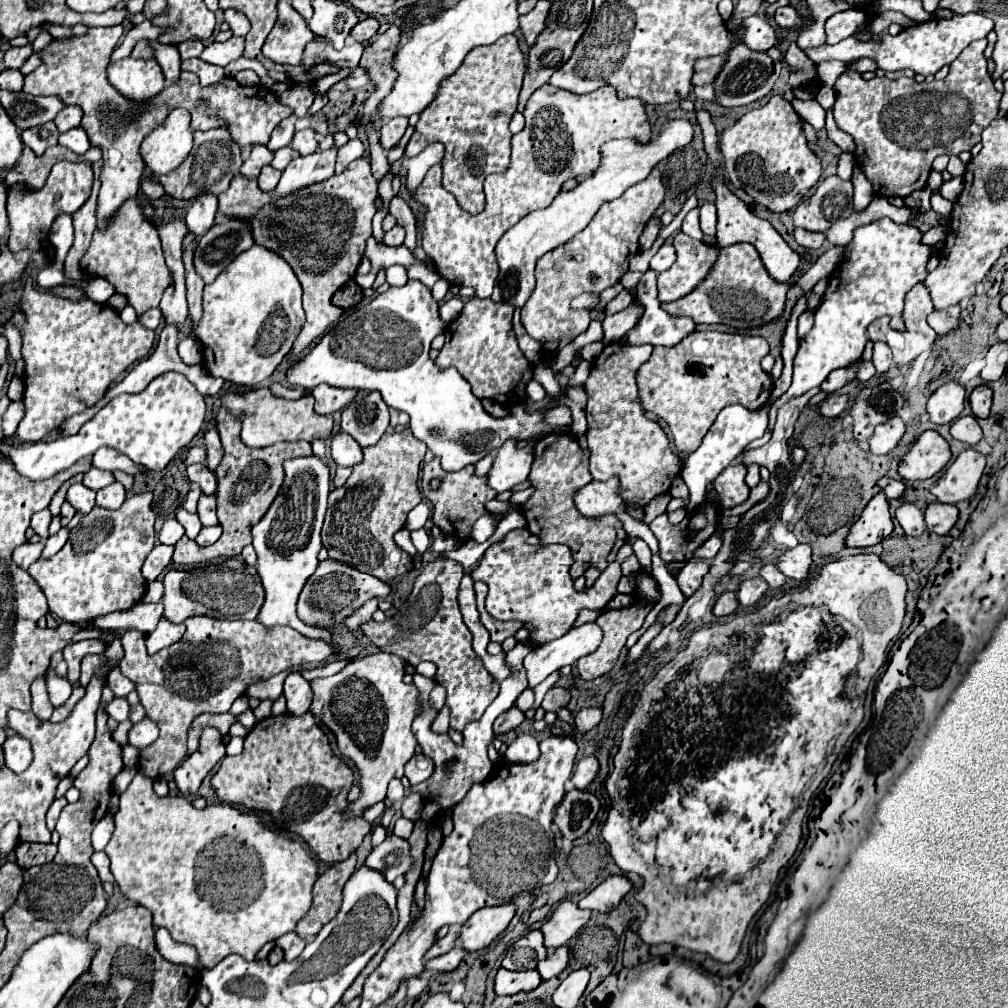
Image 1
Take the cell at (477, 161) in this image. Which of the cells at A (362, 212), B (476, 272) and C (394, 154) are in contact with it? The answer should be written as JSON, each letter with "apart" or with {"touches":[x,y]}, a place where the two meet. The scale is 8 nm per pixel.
{"A":"apart","B":{"touches":[484,183]},"C":{"touches":[408,141]}}

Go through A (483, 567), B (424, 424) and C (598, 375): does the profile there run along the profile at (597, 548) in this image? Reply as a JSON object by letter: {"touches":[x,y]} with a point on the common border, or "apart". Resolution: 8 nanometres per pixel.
{"A":{"touches":[571,554]},"B":{"touches":[555,434]},"C":{"touches":[588,465]}}

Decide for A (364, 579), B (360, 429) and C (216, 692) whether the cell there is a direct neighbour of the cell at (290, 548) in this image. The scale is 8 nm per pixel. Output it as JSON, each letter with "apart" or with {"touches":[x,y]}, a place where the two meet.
{"A":{"touches":[298,598]},"B":"apart","C":{"touches":[293,628]}}

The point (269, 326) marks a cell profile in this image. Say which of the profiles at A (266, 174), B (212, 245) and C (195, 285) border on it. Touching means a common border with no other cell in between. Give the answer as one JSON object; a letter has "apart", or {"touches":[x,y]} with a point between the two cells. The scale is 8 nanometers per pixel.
{"A":"apart","B":{"touches":[230,262]},"C":{"touches":[202,311]}}

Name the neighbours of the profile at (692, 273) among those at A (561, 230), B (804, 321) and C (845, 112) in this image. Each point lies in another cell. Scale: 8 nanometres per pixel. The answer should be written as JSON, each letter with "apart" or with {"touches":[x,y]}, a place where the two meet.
{"A":"apart","B":"apart","C":"apart"}

